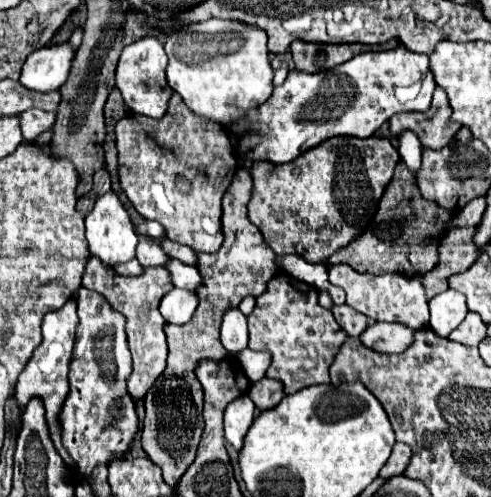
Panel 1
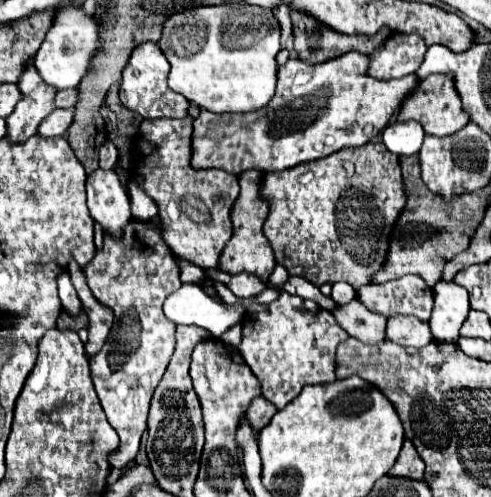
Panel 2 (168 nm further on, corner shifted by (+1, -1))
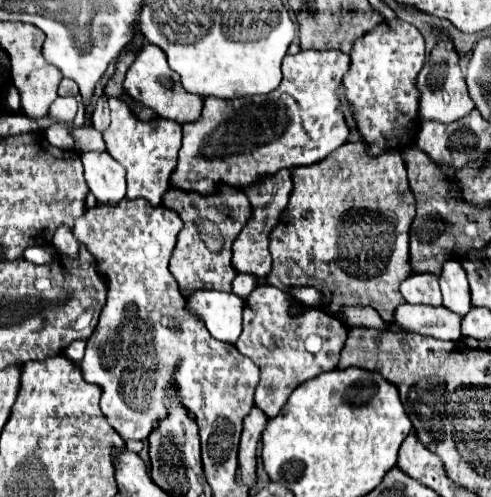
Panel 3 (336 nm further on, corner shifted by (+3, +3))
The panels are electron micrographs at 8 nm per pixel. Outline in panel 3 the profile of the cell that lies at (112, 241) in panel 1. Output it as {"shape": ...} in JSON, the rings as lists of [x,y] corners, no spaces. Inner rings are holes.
{"shape":[[[98,152],[82,154],[84,178],[98,204],[116,206],[126,196],[126,170],[110,156]]]}

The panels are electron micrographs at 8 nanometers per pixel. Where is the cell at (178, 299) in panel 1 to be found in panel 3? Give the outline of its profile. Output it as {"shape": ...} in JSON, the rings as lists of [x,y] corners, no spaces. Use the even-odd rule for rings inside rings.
{"shape":[[[194,290],[186,296],[186,310],[200,318],[214,338],[230,344],[242,332],[242,308],[244,300],[230,292]]]}

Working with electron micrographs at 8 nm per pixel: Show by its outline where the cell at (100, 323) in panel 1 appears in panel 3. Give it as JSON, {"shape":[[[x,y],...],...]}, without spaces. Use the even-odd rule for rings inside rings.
{"shape":[[[60,226],[60,230],[56,230],[56,238],[52,240],[56,252],[60,252],[62,256],[68,256],[72,260],[78,258],[80,252],[80,244],[76,242],[72,230],[64,230],[64,226]]]}

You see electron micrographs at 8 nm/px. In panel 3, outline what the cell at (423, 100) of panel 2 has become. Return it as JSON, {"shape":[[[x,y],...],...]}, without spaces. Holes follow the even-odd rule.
{"shape":[[[448,34],[438,36],[436,48],[432,50],[430,58],[426,60],[424,68],[418,74],[416,90],[420,94],[420,100],[418,100],[418,118],[420,118],[420,122],[434,120],[434,122],[450,124],[450,122],[460,120],[464,114],[468,114],[474,108],[474,102],[470,100],[468,90],[466,90],[464,74],[462,74],[462,68],[460,68],[460,58],[452,50],[452,40],[448,38]]]}

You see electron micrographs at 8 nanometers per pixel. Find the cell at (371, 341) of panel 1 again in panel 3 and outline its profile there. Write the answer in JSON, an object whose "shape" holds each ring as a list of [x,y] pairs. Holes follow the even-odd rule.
{"shape":[[[400,304],[394,310],[394,324],[406,332],[416,332],[436,340],[458,340],[462,316],[452,314],[444,306],[418,306],[418,304]]]}

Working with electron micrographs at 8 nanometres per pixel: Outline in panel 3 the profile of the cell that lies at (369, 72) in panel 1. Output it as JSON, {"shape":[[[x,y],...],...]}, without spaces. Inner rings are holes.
{"shape":[[[308,50],[298,52],[294,56],[286,56],[282,60],[282,82],[268,96],[258,96],[258,100],[236,98],[236,100],[218,100],[204,98],[202,114],[194,122],[186,122],[182,126],[184,138],[178,154],[178,166],[172,172],[172,186],[180,190],[196,190],[200,194],[212,194],[218,182],[226,182],[234,188],[244,188],[256,182],[260,176],[276,174],[282,168],[298,168],[320,162],[350,138],[350,128],[346,124],[346,116],[340,104],[340,86],[344,72],[350,68],[350,56],[342,50]]]}

